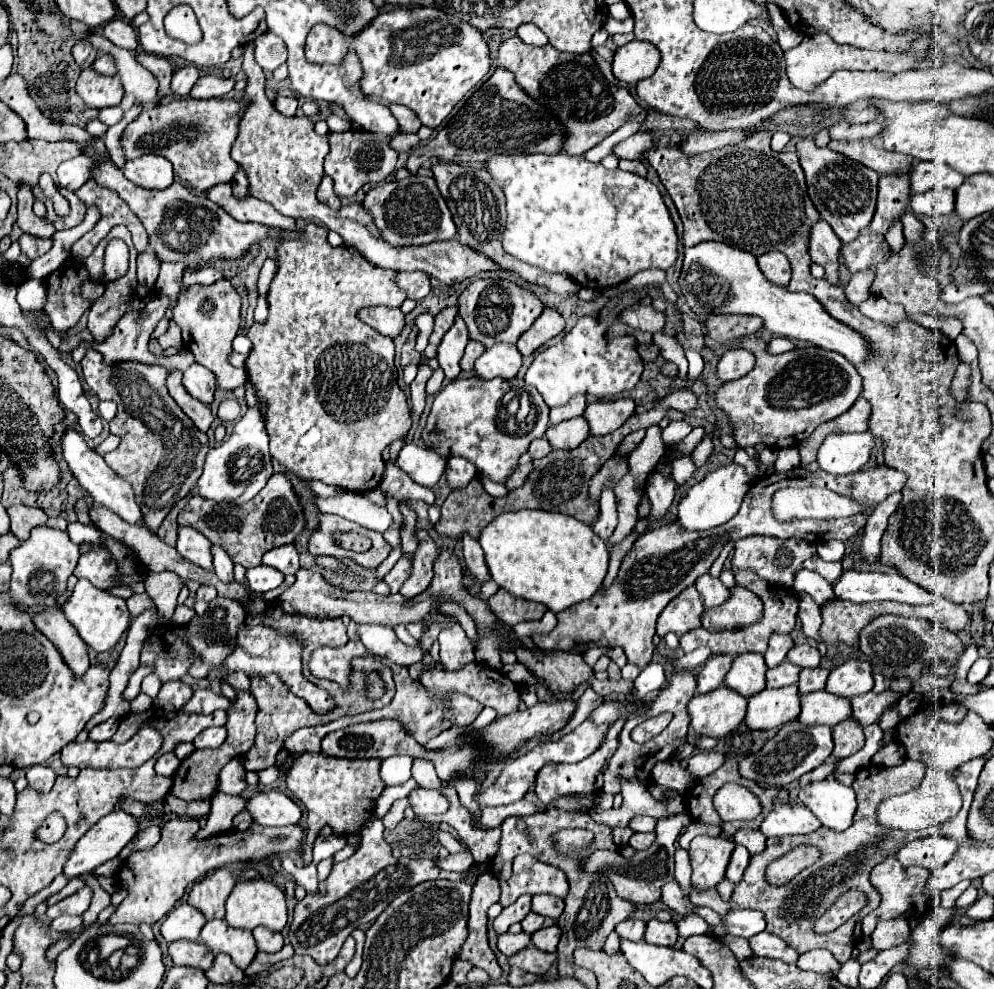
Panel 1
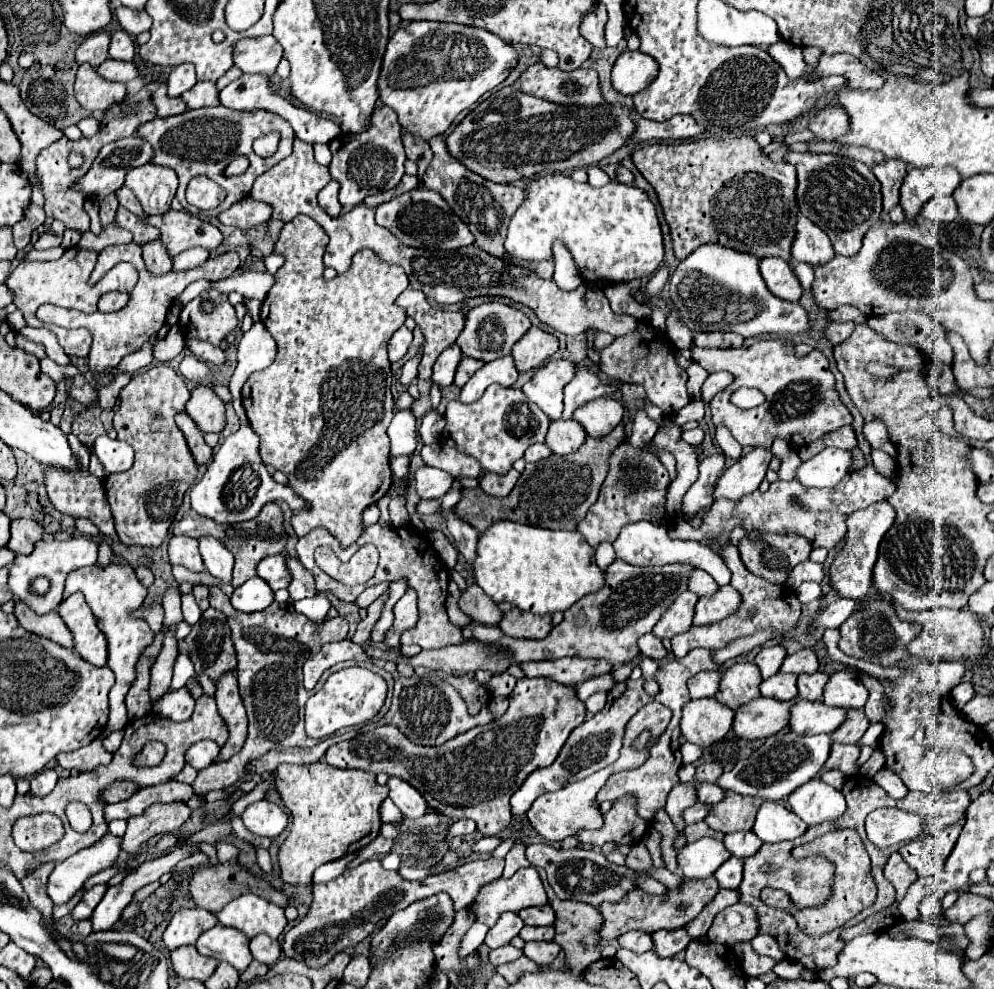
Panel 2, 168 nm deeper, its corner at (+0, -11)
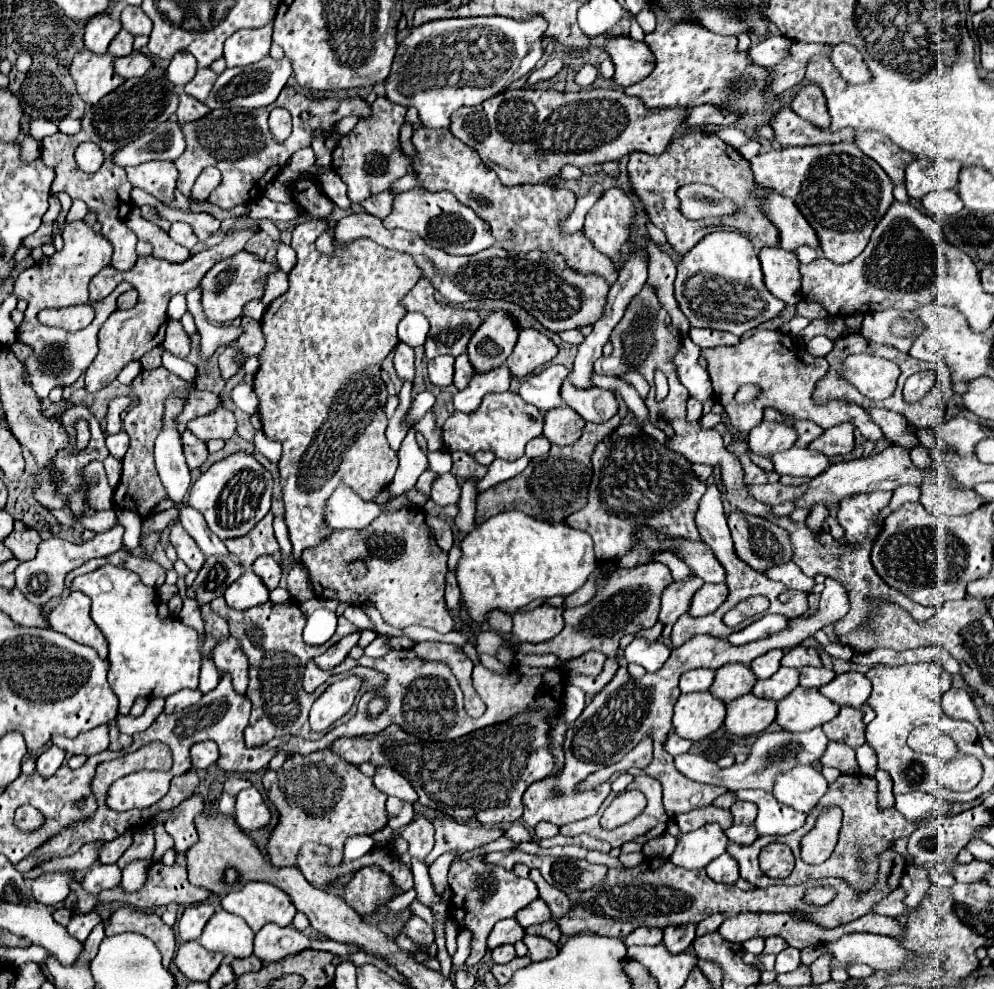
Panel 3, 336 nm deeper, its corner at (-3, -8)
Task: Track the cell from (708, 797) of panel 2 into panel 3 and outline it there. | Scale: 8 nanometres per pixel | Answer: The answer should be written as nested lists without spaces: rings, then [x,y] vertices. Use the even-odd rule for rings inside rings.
[[[743,789],[735,791],[734,794],[737,800],[750,800],[758,806],[758,816],[754,826],[760,836],[790,834],[804,826],[806,814],[780,804],[770,792],[760,789]]]

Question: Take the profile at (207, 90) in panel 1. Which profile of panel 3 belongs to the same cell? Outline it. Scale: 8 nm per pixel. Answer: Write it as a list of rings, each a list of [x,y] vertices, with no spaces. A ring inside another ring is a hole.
[[[210,68],[198,70],[196,76],[194,76],[194,80],[186,84],[186,94],[190,94],[190,96],[198,98],[200,102],[204,102],[208,98],[208,94],[212,92],[214,82],[216,82],[216,74]]]

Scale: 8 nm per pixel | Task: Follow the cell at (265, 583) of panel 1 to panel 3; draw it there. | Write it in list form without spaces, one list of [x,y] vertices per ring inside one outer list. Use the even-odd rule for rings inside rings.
[[[246,570],[226,592],[226,602],[234,610],[248,610],[270,600],[270,590],[264,588],[264,582],[252,572]]]

